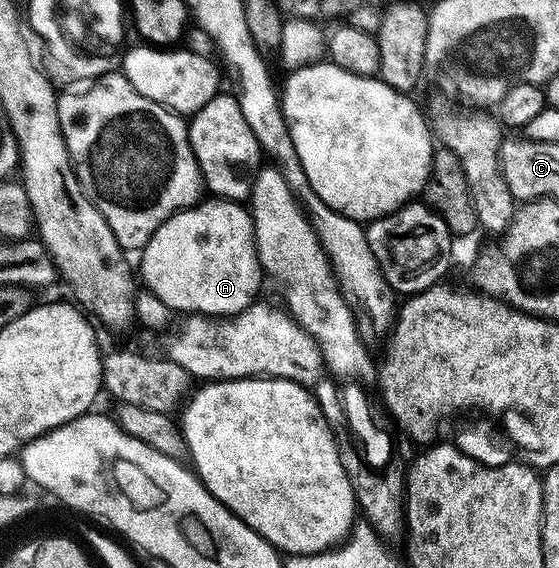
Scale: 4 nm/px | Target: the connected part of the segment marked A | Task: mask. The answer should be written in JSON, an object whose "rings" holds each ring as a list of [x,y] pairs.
{"rings":[[[206,199],[194,206],[193,209],[184,209],[181,213],[170,217],[152,235],[145,249],[141,250],[142,277],[146,280],[145,288],[158,296],[171,311],[182,312],[182,315],[233,315],[244,311],[249,305],[255,304],[258,293],[258,284],[264,281],[264,269],[258,263],[258,247],[254,243],[254,219],[249,208],[243,207],[239,202],[225,199]]]}

